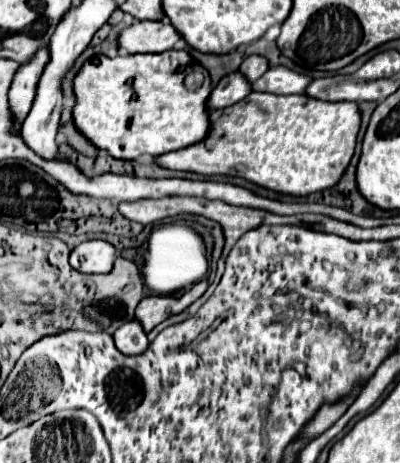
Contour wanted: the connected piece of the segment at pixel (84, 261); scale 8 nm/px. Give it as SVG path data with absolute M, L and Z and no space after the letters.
M84 241L72 249L70 265L80 273L108 273L114 255L116 249L106 241Z

